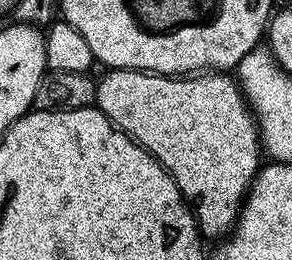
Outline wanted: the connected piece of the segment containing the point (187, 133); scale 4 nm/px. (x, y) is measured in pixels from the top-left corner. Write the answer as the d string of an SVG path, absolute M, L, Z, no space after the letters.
M110 69L97 82L95 106L155 155L180 188L206 239L221 240L232 231L241 203L263 165L261 131L236 77L225 72L166 76Z

